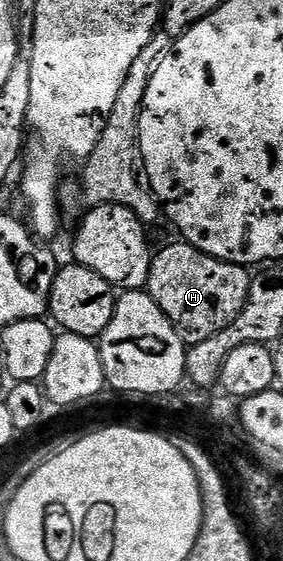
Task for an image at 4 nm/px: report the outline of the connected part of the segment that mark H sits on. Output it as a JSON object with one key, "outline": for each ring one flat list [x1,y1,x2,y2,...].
{"outline":[[177,242,151,258,145,290,160,305,182,342,191,348,200,341,208,341,208,337,216,337,220,329,228,329,240,317,248,301,252,275,243,264,220,261,188,242]]}

